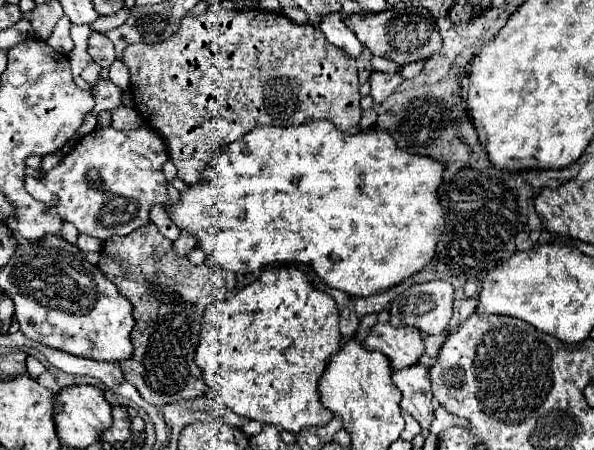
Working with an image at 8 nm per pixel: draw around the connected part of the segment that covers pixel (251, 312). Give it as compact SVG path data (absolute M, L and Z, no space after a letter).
M283 265L265 267L257 281L205 311L195 361L219 403L237 415L299 433L305 427L323 427L333 419L333 413L321 403L317 383L327 359L339 347L335 301L317 291L305 271Z

